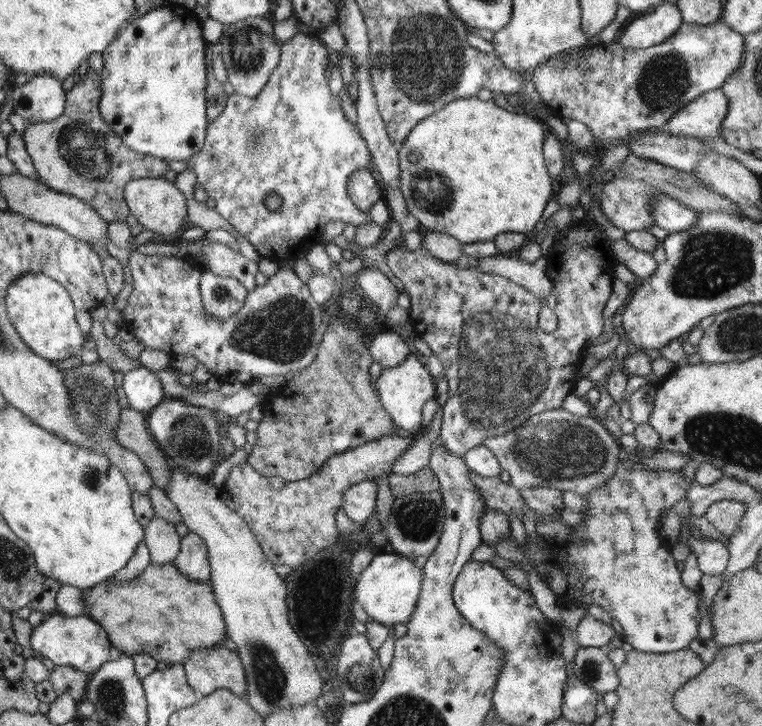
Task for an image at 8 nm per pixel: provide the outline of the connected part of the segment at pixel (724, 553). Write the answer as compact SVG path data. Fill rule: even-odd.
M691 535L685 544L688 544L691 553L697 556L697 565L703 574L718 576L726 570L729 550L724 541L700 540Z

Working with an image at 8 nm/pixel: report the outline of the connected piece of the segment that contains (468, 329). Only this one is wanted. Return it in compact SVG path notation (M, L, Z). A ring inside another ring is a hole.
M589 220L582 221L582 223L576 223L574 227L566 228L564 232L561 232L560 238L555 239L553 242L552 250L549 252L548 256L546 256L546 260L548 260L548 267L546 267L546 273L548 275L548 278L550 279L550 282L552 283L552 290L550 291L550 294L548 296L545 296L545 298L541 298L541 296L535 296L535 294L532 294L531 292L528 292L524 287L521 287L519 284L516 284L515 282L512 282L511 280L508 280L507 278L504 278L500 275L491 275L490 273L484 273L484 272L478 272L476 269L472 268L460 268L458 266L454 266L452 263L448 262L442 262L442 260L438 260L438 258L434 258L434 256L430 256L428 252L426 252L426 248L420 248L420 250L408 250L406 247L402 246L394 250L390 250L386 254L386 266L394 272L394 276L404 284L405 292L410 296L411 300L411 308L409 312L409 322L412 324L413 331L415 332L415 335L419 335L426 344L428 344L428 348L432 350L432 354L436 356L442 363L442 366L444 367L445 377L448 381L448 399L446 401L446 404L442 407L443 410L443 417L442 417L442 425L440 430L439 439L441 440L441 443L443 444L443 447L448 450L449 453L455 454L456 456L462 457L465 455L465 452L468 452L468 449L474 448L475 446L482 445L483 440L486 437L493 437L498 436L501 434L504 434L508 431L513 431L513 428L516 428L517 426L520 426L521 424L524 424L525 420L528 420L529 416L537 415L541 412L546 412L555 408L561 408L563 405L563 400L568 395L572 394L572 390L577 383L577 374L578 372L582 372L581 375L579 375L579 378L583 375L583 371L581 369L582 362L584 360L584 357L581 355L581 351L588 346L587 342L589 340L594 340L597 337L601 336L603 334L604 330L604 319L602 317L602 310L604 310L604 306L606 306L606 302L608 302L608 298L610 298L610 294L612 294L612 282L614 281L614 277L612 275L613 268L616 264L618 264L618 261L614 259L614 253L612 253L612 240L610 240L603 232L600 231L600 229ZM542 304L546 304L546 306L549 306L554 312L556 313L556 316L558 317L558 326L556 328L555 332L544 332L542 328L538 327L538 314L540 314L540 308L542 308Z

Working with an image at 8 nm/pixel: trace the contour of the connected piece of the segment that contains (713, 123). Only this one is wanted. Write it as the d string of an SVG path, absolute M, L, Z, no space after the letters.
M720 89L703 92L667 121L672 135L701 139L721 138L721 124L728 112L728 98Z

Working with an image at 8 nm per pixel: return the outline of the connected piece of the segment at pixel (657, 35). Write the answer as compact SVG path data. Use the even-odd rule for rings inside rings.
M662 3L655 9L635 15L618 40L622 48L648 48L664 42L683 23L675 3Z

